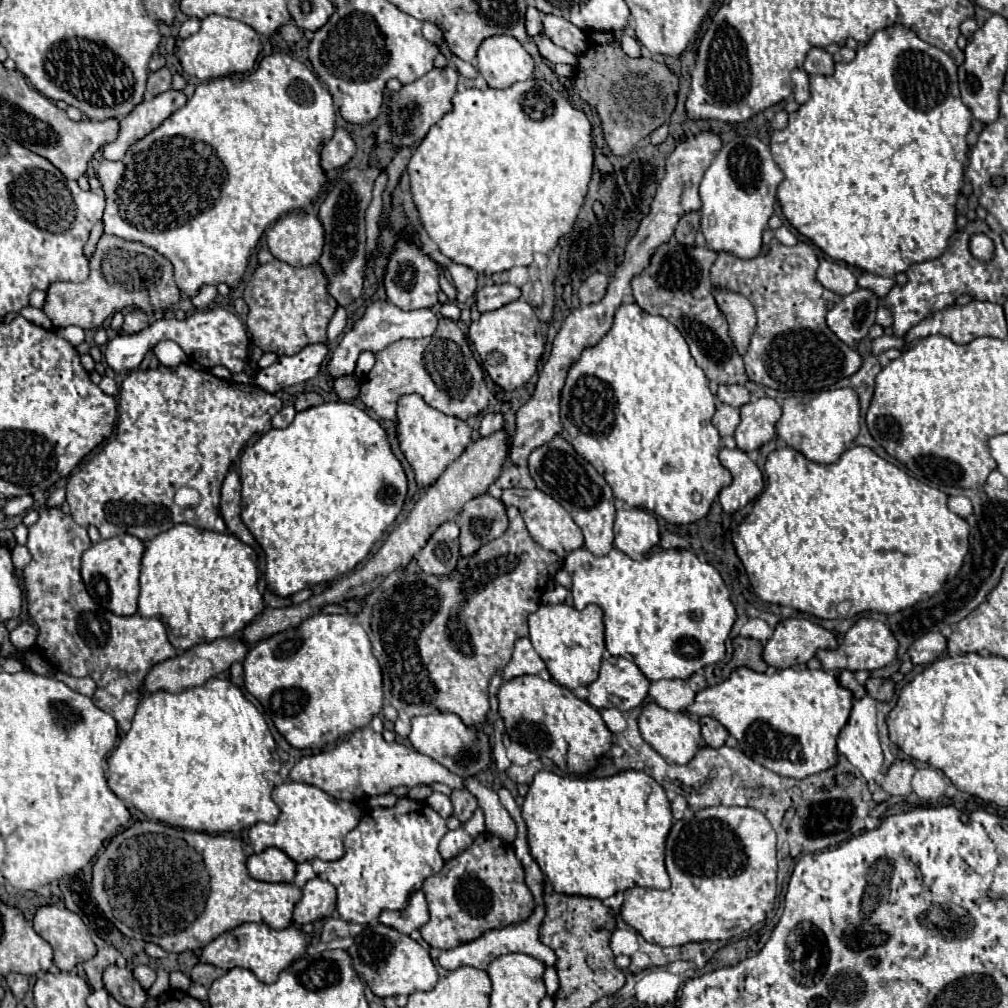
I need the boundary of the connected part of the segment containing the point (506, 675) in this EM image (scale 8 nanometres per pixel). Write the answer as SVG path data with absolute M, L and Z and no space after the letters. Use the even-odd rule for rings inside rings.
M520 638L520 640L516 640L516 648L514 648L514 654L512 654L512 660L502 670L502 678L504 680L512 680L512 678L524 676L524 674L538 674L544 668L546 668L546 664L536 654L536 650L532 648L530 640L528 638Z

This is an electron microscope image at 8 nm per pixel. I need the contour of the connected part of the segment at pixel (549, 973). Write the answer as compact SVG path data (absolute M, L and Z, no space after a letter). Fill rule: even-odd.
M546 968L546 972L544 972L544 984L546 984L548 994L554 996L556 990L558 990L558 974L556 974L554 968Z

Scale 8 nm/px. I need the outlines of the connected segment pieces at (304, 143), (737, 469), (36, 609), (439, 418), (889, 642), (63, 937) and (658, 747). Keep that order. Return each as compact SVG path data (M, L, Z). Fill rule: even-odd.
M286 54L266 56L258 64L258 68L248 74L234 74L234 76L210 80L206 84L198 84L194 96L180 110L176 110L172 116L168 116L158 128L154 128L150 134L146 134L142 140L138 140L124 154L122 160L118 160L118 162L102 160L100 162L96 176L106 194L106 210L104 210L104 218L102 218L104 234L112 234L112 236L132 240L132 242L142 242L144 246L158 250L164 258L168 258L172 262L176 286L188 298L194 298L204 284L216 286L220 282L224 282L230 288L236 288L242 282L250 256L256 250L264 230L272 222L276 222L280 216L284 216L286 212L312 204L314 198L318 196L318 192L322 190L322 186L326 182L326 170L322 170L322 164L320 164L320 150L322 150L322 144L334 134L334 130L336 130L336 108L334 108L328 88L302 62L298 62Z
M722 448L720 462L732 472L734 478L730 486L720 490L720 504L724 512L736 512L762 492L764 478L760 468L740 448Z
M44 506L40 510L40 520L30 526L26 546L32 554L32 560L24 568L22 574L24 574L24 582L28 590L28 612L38 626L36 646L40 654L46 656L46 660L56 670L62 670L70 676L90 676L98 686L94 694L94 704L106 710L108 714L112 714L124 732L130 730L130 724L138 706L138 698L140 698L138 690L142 686L142 678L148 674L148 670L154 664L176 656L176 648L168 640L166 626L162 626L158 618L142 618L138 614L124 618L108 610L100 612L98 604L86 592L82 576L80 576L80 556L84 550L92 546L92 542L88 542L86 528L76 524L70 518L70 514L64 514L60 508Z
M408 394L398 400L398 420L396 420L396 438L400 450L404 452L408 464L414 470L414 478L420 490L432 486L448 464L452 464L472 442L472 428L466 420L442 414L432 406L426 406L420 394Z
M860 618L844 636L844 642L836 650L818 650L816 658L822 662L824 670L878 670L894 662L898 650L898 642L894 634L890 634L890 628L874 618Z
M52 904L52 906L42 906L38 908L36 916L34 916L34 930L52 946L54 950L54 964L62 970L62 972L70 972L72 968L76 968L78 964L90 960L96 954L96 944L92 942L88 928L84 926L82 918L70 910L66 910L60 904Z
M650 702L650 704L642 706L638 726L640 726L642 738L670 764L686 764L686 762L690 762L692 756L696 754L696 750L700 748L700 742L702 742L700 724L696 720L692 720L684 712L668 712L664 708L660 708L656 702Z

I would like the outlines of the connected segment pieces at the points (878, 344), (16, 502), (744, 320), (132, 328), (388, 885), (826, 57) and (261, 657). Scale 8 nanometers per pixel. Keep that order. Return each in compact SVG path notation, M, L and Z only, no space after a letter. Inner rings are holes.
M880 336L880 338L876 338L876 340L872 340L872 354L874 356L878 356L878 354L882 354L884 350L888 350L888 348L898 348L898 350L902 350L904 348L904 340L902 338L898 338L898 336Z
M30 494L20 496L20 498L12 498L12 500L8 500L8 502L4 504L4 514L8 514L8 516L18 516L18 514L30 510L32 504L34 504L34 498L32 498Z
M714 288L712 294L714 294L714 300L718 302L718 308L724 312L728 320L730 338L734 340L738 354L744 354L750 344L750 336L756 328L754 306L742 294L726 290L726 288Z
M130 310L124 314L124 326L122 332L126 334L136 334L148 326L148 318L142 310Z
M402 798L394 808L372 810L360 820L346 836L346 854L340 860L314 859L312 866L317 876L336 886L336 908L342 920L368 924L376 920L382 910L406 908L410 894L416 892L428 876L442 870L444 860L438 852L438 842L446 832L446 820L430 810L430 806Z
M812 48L806 56L804 70L808 74L832 74L834 72L832 54L828 54L824 48Z
M316 614L316 616L310 616L306 618L300 626L296 628L288 628L284 632L278 632L270 638L264 638L260 642L256 642L248 656L244 658L244 686L246 690L264 706L264 710L270 714L274 726L278 728L278 732L294 746L294 748L322 748L326 744L332 744L336 742L338 738L346 736L346 734L352 734L354 730L358 728L366 728L370 724L370 720L382 712L382 672L380 672L380 666L378 666L378 660L374 658L372 654L372 646L370 646L370 640L368 640L368 634L364 632L364 628L354 620L354 616L348 616L348 614Z

